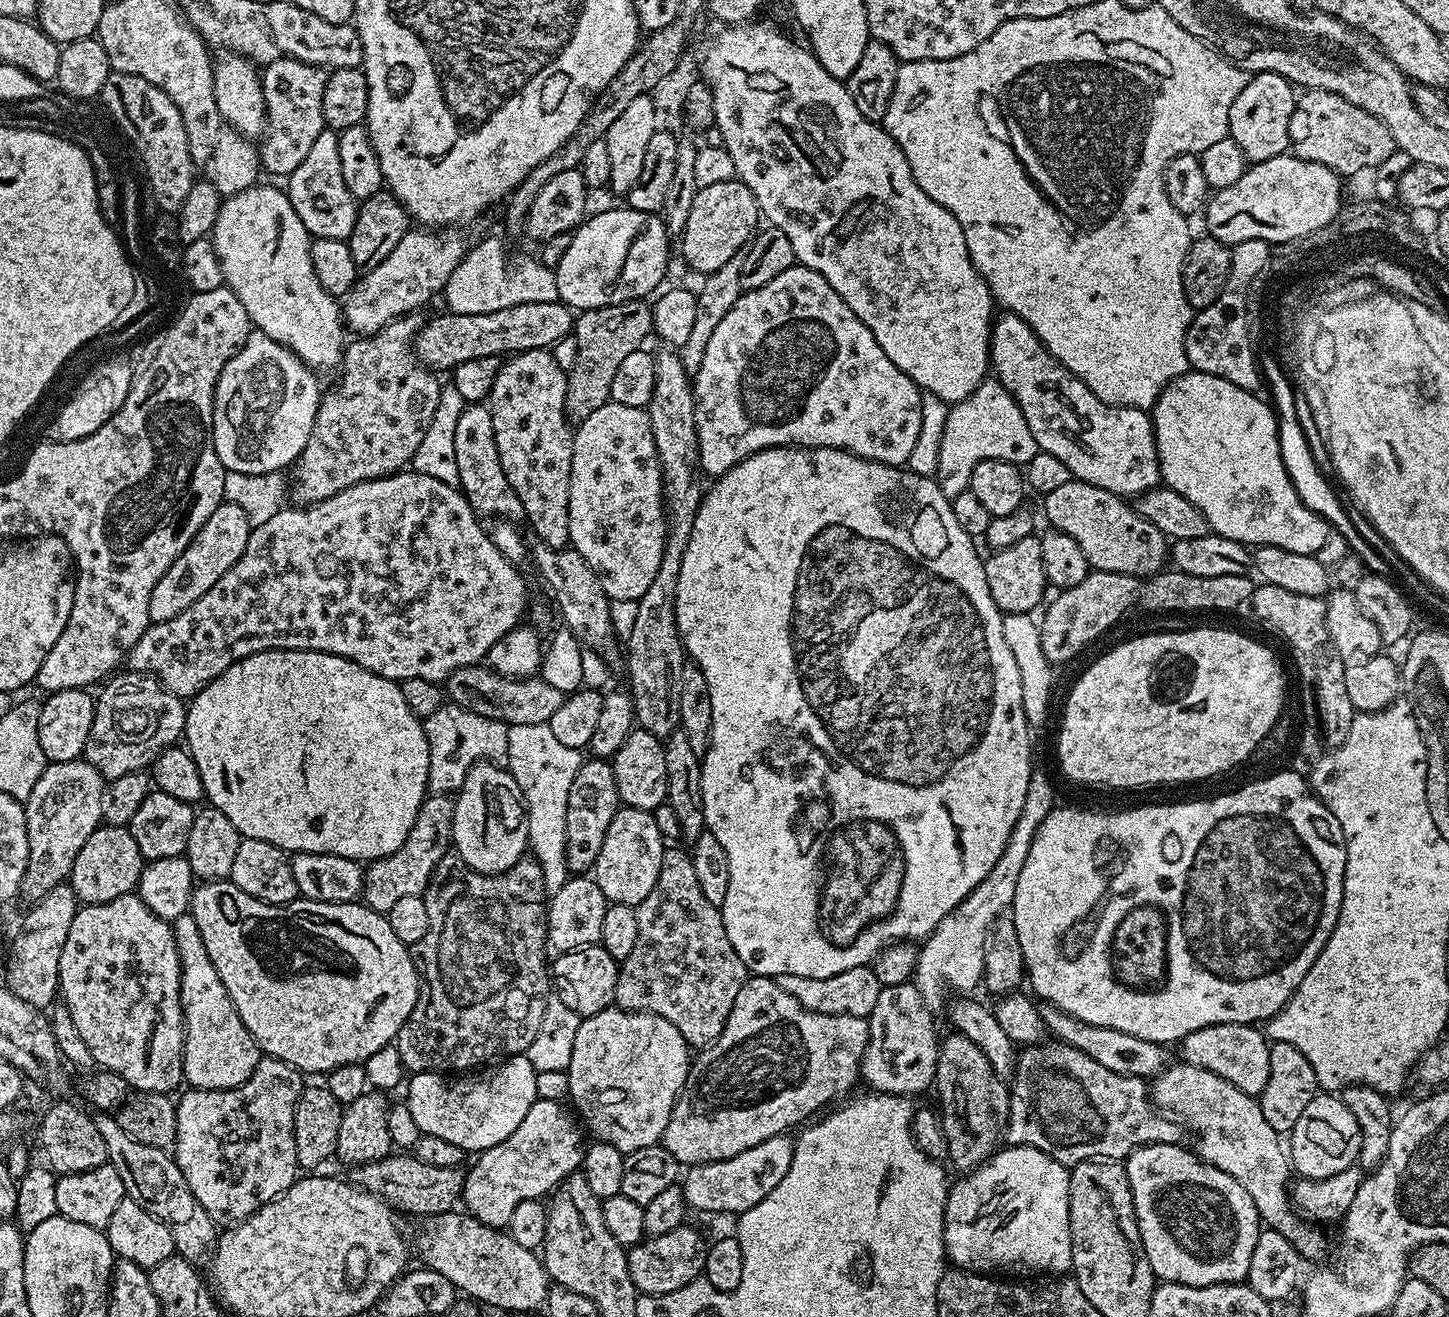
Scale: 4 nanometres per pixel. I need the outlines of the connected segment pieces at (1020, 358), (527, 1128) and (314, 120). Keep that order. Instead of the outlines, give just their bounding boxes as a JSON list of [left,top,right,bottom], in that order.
[[990,311,1161,498],[461,1099,585,1227],[258,58,328,178]]

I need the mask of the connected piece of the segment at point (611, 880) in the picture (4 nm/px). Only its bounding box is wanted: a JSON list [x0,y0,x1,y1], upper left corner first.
[594,806,666,904]

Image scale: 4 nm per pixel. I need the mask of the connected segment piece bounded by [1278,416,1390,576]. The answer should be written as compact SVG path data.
M1283 416L1283 418L1278 420L1278 427L1280 429L1280 453L1282 454L1282 462L1286 466L1286 474L1290 478L1290 482L1294 482L1294 486L1298 490L1298 494L1302 498L1304 505L1310 510L1317 512L1328 523L1331 531L1342 534L1342 538L1346 538L1349 546L1360 555L1360 560L1369 573L1377 576L1388 576L1390 570L1388 570L1387 562L1372 549L1373 545L1370 541L1352 524L1341 497L1339 500L1336 497L1335 490L1328 485L1328 482L1330 482L1329 477L1323 474L1319 466L1316 465L1307 438L1304 436L1299 424L1292 424L1292 420L1288 420L1288 416Z

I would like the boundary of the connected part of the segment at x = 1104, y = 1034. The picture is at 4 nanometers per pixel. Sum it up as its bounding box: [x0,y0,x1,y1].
[1039,1002,1169,1078]

